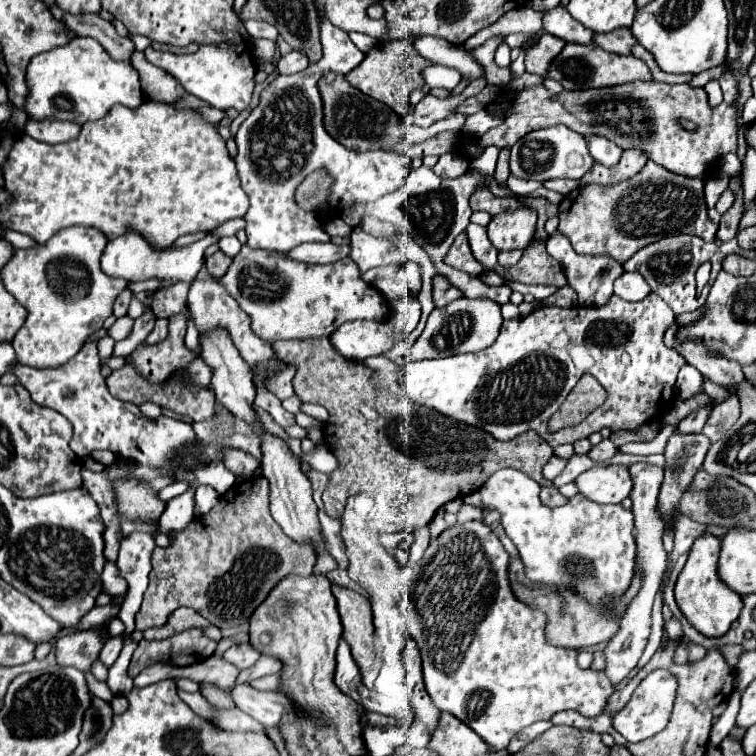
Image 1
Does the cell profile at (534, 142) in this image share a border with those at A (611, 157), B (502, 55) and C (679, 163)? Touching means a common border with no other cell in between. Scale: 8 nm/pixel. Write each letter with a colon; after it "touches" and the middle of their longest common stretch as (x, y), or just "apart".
A: touches (588, 149)
B: apart
C: touches (546, 127)

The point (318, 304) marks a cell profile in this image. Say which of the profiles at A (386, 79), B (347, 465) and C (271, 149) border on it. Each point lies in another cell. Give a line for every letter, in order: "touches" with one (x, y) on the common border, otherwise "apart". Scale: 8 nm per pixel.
A: apart
B: touches (301, 338)
C: touches (263, 249)

